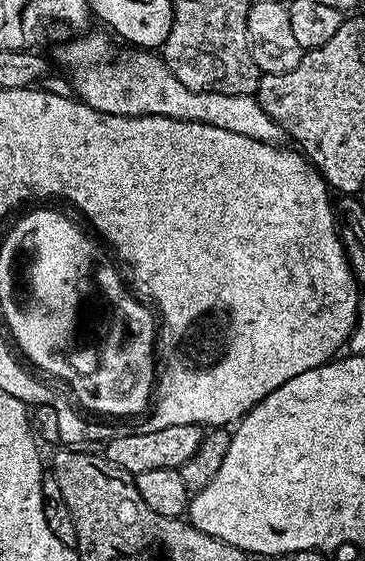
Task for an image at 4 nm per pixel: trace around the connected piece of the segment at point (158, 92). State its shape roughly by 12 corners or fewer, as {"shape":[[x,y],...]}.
{"shape":[[104,31],[57,52],[103,114],[203,122],[281,144],[256,95],[196,92]]}

